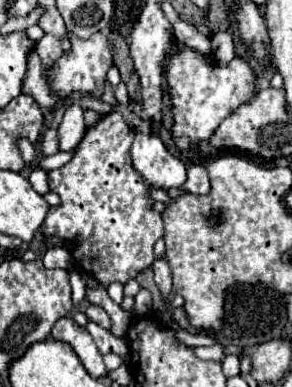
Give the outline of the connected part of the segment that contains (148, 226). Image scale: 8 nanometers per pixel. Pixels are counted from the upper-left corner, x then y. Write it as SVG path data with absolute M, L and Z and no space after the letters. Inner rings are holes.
M109 113L101 117L97 125L85 131L85 137L77 147L73 159L49 173L49 187L61 197L61 205L49 209L41 233L61 237L67 243L75 243L73 257L79 261L77 265L87 275L93 275L97 281L101 281L103 287L111 285L113 281L127 283L139 271L153 265L153 245L159 237L163 237L163 217L153 209L155 201L149 197L155 187L147 185L143 175L131 163L133 137L135 133L129 129L123 117L119 113Z

